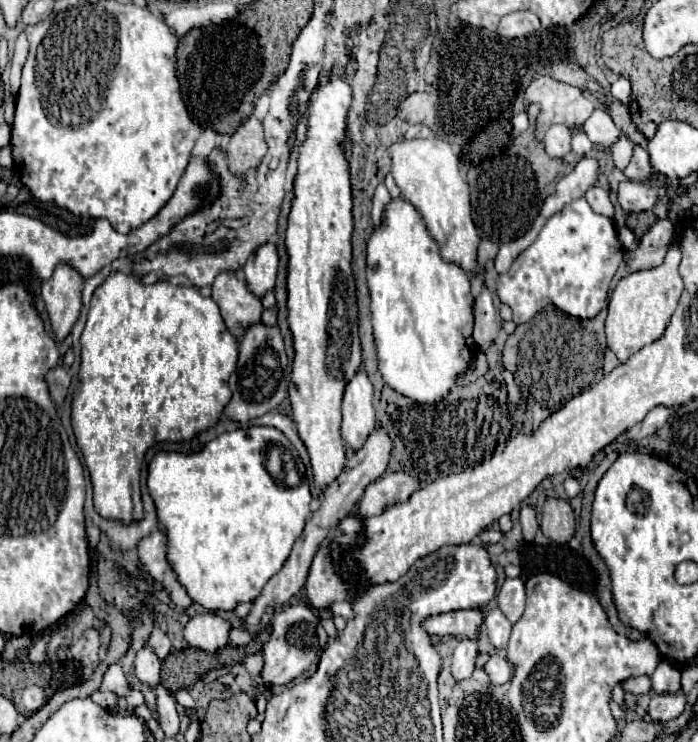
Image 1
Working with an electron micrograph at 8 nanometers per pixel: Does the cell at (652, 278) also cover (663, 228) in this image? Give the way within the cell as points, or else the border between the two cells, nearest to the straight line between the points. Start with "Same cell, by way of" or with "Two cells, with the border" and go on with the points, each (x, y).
Two cells, with the border (613, 285), (616, 285), (623, 277), (635, 271), (654, 269), (662, 265), (670, 247), (670, 238), (674, 232), (677, 232)

